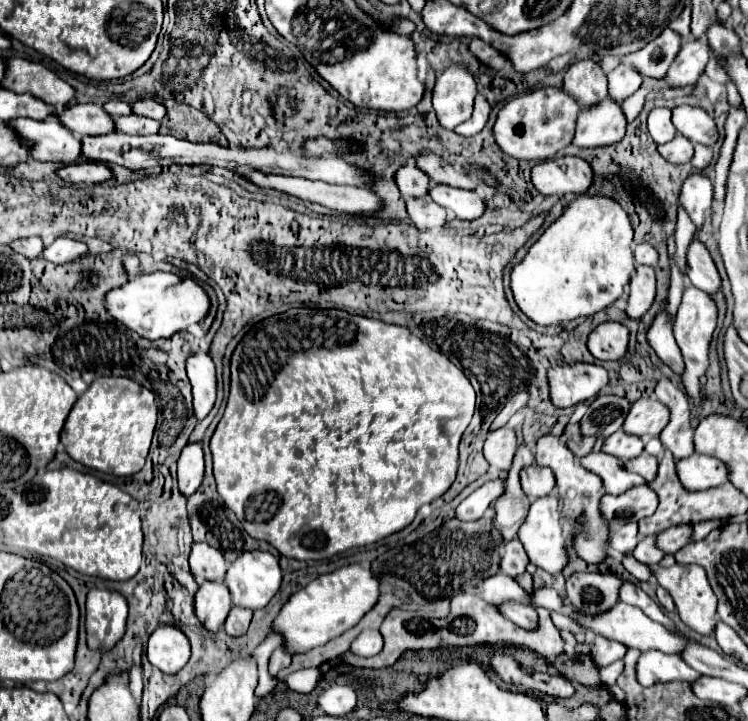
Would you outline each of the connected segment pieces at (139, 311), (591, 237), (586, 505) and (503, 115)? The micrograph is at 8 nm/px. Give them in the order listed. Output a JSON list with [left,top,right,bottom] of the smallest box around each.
[[105,271,209,341],[511,195,635,325],[535,435,607,565],[493,87,581,161]]

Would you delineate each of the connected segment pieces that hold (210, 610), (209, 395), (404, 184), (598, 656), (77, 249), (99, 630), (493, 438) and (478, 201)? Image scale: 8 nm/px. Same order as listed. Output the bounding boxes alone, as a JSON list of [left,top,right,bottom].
[[195,583,231,633],[185,353,215,421],[395,163,431,197],[591,637,627,667],[43,237,89,265],[85,589,127,651],[485,427,517,471],[431,187,485,221]]

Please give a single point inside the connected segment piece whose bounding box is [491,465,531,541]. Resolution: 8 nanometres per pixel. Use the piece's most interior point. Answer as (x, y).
(509, 511)

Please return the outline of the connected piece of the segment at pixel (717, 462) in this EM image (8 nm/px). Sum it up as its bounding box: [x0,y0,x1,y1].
[677,453,729,491]

